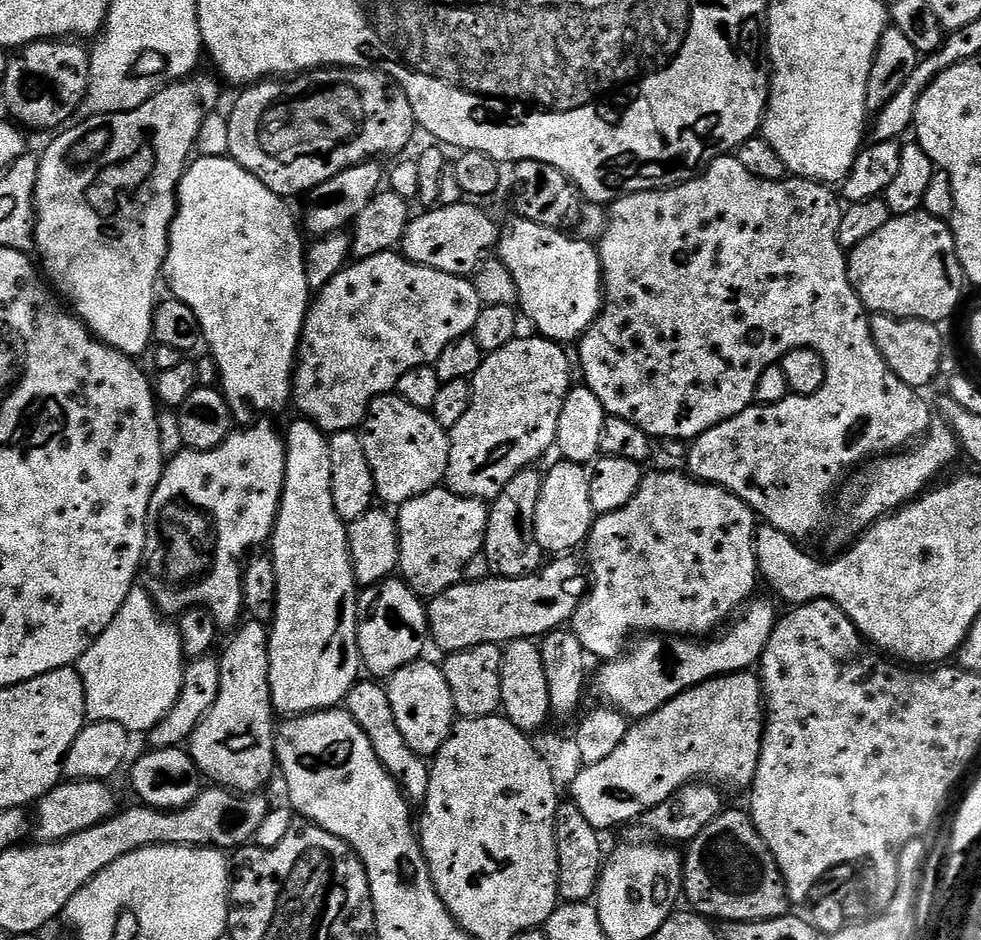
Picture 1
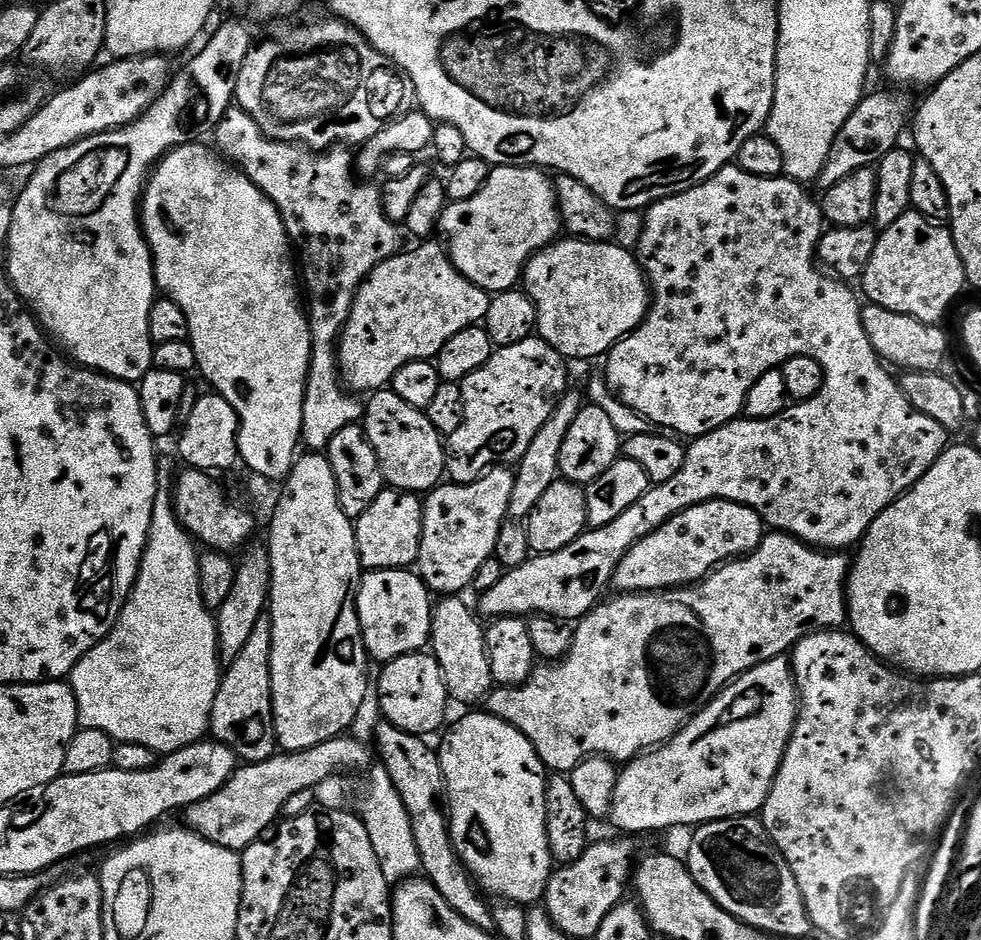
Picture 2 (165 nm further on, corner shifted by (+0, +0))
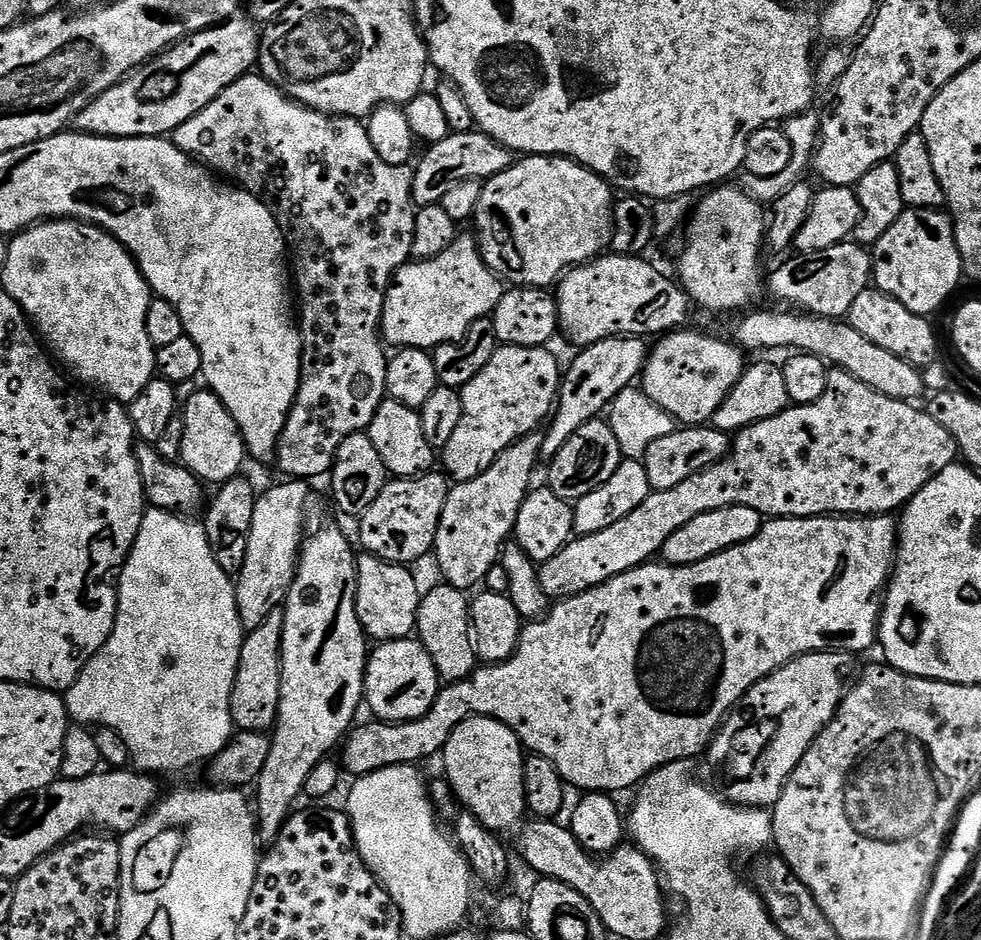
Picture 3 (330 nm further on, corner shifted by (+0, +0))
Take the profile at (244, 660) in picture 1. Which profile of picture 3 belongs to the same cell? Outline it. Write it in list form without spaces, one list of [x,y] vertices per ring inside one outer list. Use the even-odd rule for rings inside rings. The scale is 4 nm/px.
[[[277,610],[269,614],[266,622],[262,622],[262,626],[245,635],[232,691],[232,723],[241,732],[267,733],[276,727],[282,686],[280,643],[283,633],[284,613]]]

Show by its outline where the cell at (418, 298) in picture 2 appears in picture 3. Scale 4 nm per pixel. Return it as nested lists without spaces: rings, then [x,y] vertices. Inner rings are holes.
[[[457,235],[456,241],[446,246],[442,254],[429,260],[416,260],[403,264],[397,270],[396,277],[392,280],[386,294],[380,335],[385,345],[396,350],[401,348],[431,350],[438,347],[439,344],[452,344],[456,340],[461,340],[468,333],[468,328],[474,326],[474,322],[491,317],[496,311],[498,302],[504,297],[505,291],[505,285],[500,277],[484,265],[475,235]]]

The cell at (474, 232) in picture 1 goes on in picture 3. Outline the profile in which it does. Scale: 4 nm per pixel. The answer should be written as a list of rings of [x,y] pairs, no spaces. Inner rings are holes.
[[[524,156],[483,185],[474,235],[484,265],[501,281],[548,290],[569,269],[595,260],[605,251],[612,235],[614,189],[577,160]]]

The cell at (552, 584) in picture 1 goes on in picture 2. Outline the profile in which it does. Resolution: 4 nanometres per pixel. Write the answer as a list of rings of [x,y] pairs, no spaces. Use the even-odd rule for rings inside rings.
[[[729,166],[729,167],[726,167],[726,168],[723,168],[723,169],[722,169],[722,170],[718,170],[718,171],[717,171],[717,172],[716,172],[716,173],[715,173],[715,174],[714,174],[714,175],[713,175],[713,176],[712,176],[712,179],[710,179],[710,180],[707,180],[707,181],[706,181],[706,182],[702,182],[702,183],[701,183],[701,184],[699,184],[699,185],[698,185],[698,186],[694,186],[694,187],[693,187],[693,188],[691,188],[691,189],[690,189],[690,190],[686,190],[686,191],[685,191],[685,192],[679,192],[679,193],[678,193],[678,195],[676,195],[676,196],[667,196],[667,197],[666,197],[666,198],[662,198],[662,199],[661,199],[661,200],[656,200],[656,201],[654,201],[654,203],[653,203],[653,204],[650,204],[650,205],[648,205],[648,207],[647,207],[647,209],[646,209],[646,211],[645,211],[645,212],[644,212],[644,225],[643,225],[643,226],[642,226],[642,232],[641,232],[641,234],[640,234],[640,243],[639,243],[639,244],[637,244],[637,245],[636,245],[636,247],[635,247],[635,249],[634,249],[634,252],[635,252],[635,255],[636,255],[636,256],[637,256],[637,257],[638,257],[638,259],[639,259],[639,263],[640,263],[640,266],[641,266],[641,267],[642,267],[642,268],[643,268],[643,271],[644,271],[644,277],[645,277],[645,279],[646,279],[646,280],[647,280],[647,281],[648,281],[648,287],[649,287],[649,289],[650,289],[650,291],[651,291],[651,304],[650,304],[650,305],[649,305],[649,307],[648,307],[648,312],[647,312],[647,313],[646,313],[646,314],[645,314],[645,318],[644,318],[644,320],[643,320],[643,321],[641,321],[641,323],[640,323],[640,325],[638,325],[638,326],[637,326],[637,328],[635,328],[635,329],[633,329],[633,331],[632,331],[632,332],[631,332],[631,333],[629,333],[629,335],[628,335],[628,336],[625,336],[625,337],[624,337],[624,338],[623,338],[623,339],[621,339],[621,340],[619,340],[619,341],[617,341],[617,343],[616,343],[616,344],[615,344],[615,345],[613,345],[613,347],[612,347],[612,348],[611,348],[611,349],[609,349],[609,351],[608,351],[608,352],[607,352],[607,353],[606,353],[606,359],[605,359],[605,360],[604,360],[604,361],[603,361],[603,363],[604,363],[604,362],[605,362],[605,364],[604,364],[604,365],[602,365],[602,371],[603,371],[603,374],[604,374],[604,381],[605,381],[605,383],[607,383],[607,384],[608,384],[608,388],[609,388],[609,390],[610,390],[610,391],[612,391],[612,393],[613,393],[613,395],[615,395],[615,396],[616,396],[616,397],[617,397],[617,399],[619,399],[619,400],[621,400],[621,401],[622,401],[622,403],[624,403],[624,404],[625,404],[625,405],[626,405],[626,406],[628,406],[628,407],[629,407],[629,408],[630,408],[630,410],[634,410],[634,411],[636,411],[636,412],[637,412],[637,414],[638,414],[638,415],[640,415],[640,416],[641,416],[641,418],[642,418],[642,419],[644,419],[644,420],[647,420],[647,421],[648,421],[648,423],[649,423],[649,425],[652,425],[652,426],[655,426],[655,427],[658,427],[658,428],[659,428],[659,429],[662,429],[662,430],[665,430],[665,431],[668,431],[668,432],[671,432],[671,433],[674,433],[674,434],[677,434],[677,435],[680,435],[680,436],[681,436],[681,437],[684,437],[684,436],[700,436],[700,437],[698,437],[698,438],[697,438],[697,440],[696,440],[696,444],[692,444],[692,445],[691,445],[691,444],[690,444],[690,443],[689,443],[689,444],[688,444],[688,445],[687,445],[687,448],[686,448],[686,451],[685,451],[685,454],[684,454],[684,465],[683,465],[683,466],[682,466],[682,470],[678,470],[678,474],[674,474],[674,478],[670,478],[670,482],[662,482],[662,483],[661,483],[661,484],[653,484],[653,485],[651,485],[651,487],[649,487],[649,490],[648,490],[648,492],[647,492],[647,493],[646,493],[646,494],[642,494],[642,498],[638,498],[638,502],[634,502],[634,506],[630,506],[630,510],[626,510],[626,511],[624,511],[624,512],[623,512],[623,513],[622,513],[622,514],[618,514],[618,518],[614,518],[614,522],[610,522],[610,523],[609,523],[609,524],[607,524],[607,525],[606,525],[606,526],[602,526],[602,527],[601,527],[601,528],[588,528],[588,529],[587,529],[587,530],[585,530],[585,532],[584,532],[584,533],[583,533],[583,534],[582,534],[582,535],[580,535],[580,536],[579,536],[579,537],[578,537],[578,539],[576,539],[576,540],[575,540],[575,541],[574,541],[574,542],[570,542],[570,546],[562,546],[562,550],[558,550],[558,551],[557,551],[557,552],[542,552],[542,553],[539,553],[539,554],[536,554],[536,555],[533,555],[533,556],[532,556],[532,557],[531,557],[531,558],[530,558],[530,559],[528,559],[528,560],[527,560],[527,561],[526,561],[526,562],[525,562],[525,564],[523,564],[523,565],[522,565],[522,566],[518,566],[518,567],[517,567],[517,568],[509,568],[509,569],[507,569],[507,571],[505,571],[505,573],[504,573],[504,577],[503,577],[503,578],[502,578],[502,582],[498,582],[498,583],[497,583],[497,584],[496,584],[496,585],[494,585],[494,586],[490,586],[490,590],[486,590],[486,591],[485,591],[485,592],[482,592],[482,593],[479,593],[479,596],[478,596],[478,600],[480,600],[480,608],[479,608],[479,607],[478,607],[478,612],[479,612],[479,615],[480,615],[480,616],[481,616],[481,617],[484,617],[484,618],[499,618],[499,617],[501,617],[501,616],[519,616],[519,617],[521,617],[521,618],[531,618],[531,617],[533,617],[533,616],[535,616],[535,615],[537,615],[537,614],[539,614],[539,615],[542,615],[542,616],[556,616],[556,617],[558,617],[558,619],[559,619],[559,620],[566,620],[566,621],[569,621],[569,622],[576,622],[576,621],[579,621],[579,619],[580,619],[580,617],[582,617],[582,616],[584,616],[584,615],[585,615],[585,614],[586,614],[586,613],[587,613],[587,612],[590,612],[590,611],[592,611],[592,609],[593,609],[593,608],[595,608],[595,607],[596,607],[596,605],[597,605],[597,604],[599,604],[599,603],[601,603],[601,600],[602,600],[602,597],[603,597],[603,596],[604,596],[604,595],[605,595],[605,593],[604,593],[604,594],[603,594],[603,592],[604,592],[604,587],[605,587],[605,588],[606,588],[606,589],[607,589],[607,588],[608,588],[608,587],[609,587],[609,585],[611,585],[611,583],[612,583],[612,573],[613,573],[613,572],[615,572],[615,571],[616,571],[616,564],[617,564],[617,563],[618,563],[618,562],[622,562],[622,558],[623,558],[623,557],[624,557],[624,556],[625,556],[625,555],[626,555],[626,554],[627,554],[627,553],[628,553],[628,551],[630,551],[630,550],[631,550],[631,548],[632,548],[632,547],[634,547],[634,546],[635,546],[635,544],[636,544],[636,543],[637,543],[637,542],[638,542],[638,541],[639,541],[639,540],[640,540],[640,539],[641,539],[641,538],[643,538],[643,536],[648,536],[648,535],[650,535],[650,534],[651,534],[651,533],[652,533],[652,532],[653,532],[653,531],[654,531],[654,530],[658,530],[658,529],[659,529],[659,528],[661,528],[661,527],[662,527],[662,526],[663,526],[663,524],[665,524],[665,523],[666,523],[666,521],[668,521],[668,520],[669,520],[669,519],[670,519],[670,518],[674,518],[674,517],[675,517],[675,516],[677,516],[677,515],[678,515],[678,514],[682,514],[682,510],[686,510],[686,509],[687,509],[687,508],[689,508],[689,507],[690,507],[690,506],[694,506],[694,505],[695,505],[695,504],[701,504],[701,503],[702,503],[702,502],[710,502],[710,501],[711,501],[711,500],[729,500],[729,501],[730,501],[730,502],[738,502],[738,503],[739,503],[739,504],[741,504],[741,505],[742,505],[742,506],[746,506],[746,507],[747,507],[747,508],[753,508],[753,509],[754,509],[754,510],[755,510],[755,511],[756,511],[756,512],[757,512],[757,513],[758,513],[758,515],[759,515],[759,516],[760,516],[760,519],[761,519],[761,520],[763,520],[763,521],[764,521],[764,523],[765,523],[765,525],[767,525],[767,527],[768,527],[768,528],[769,528],[769,529],[772,529],[772,530],[775,530],[775,531],[778,531],[778,532],[787,532],[787,533],[788,533],[788,535],[790,535],[790,536],[794,536],[794,537],[796,537],[796,539],[798,539],[798,540],[803,540],[803,541],[804,541],[804,543],[805,543],[805,544],[810,544],[810,545],[812,545],[812,547],[814,547],[814,548],[819,548],[819,549],[821,549],[821,550],[848,550],[848,549],[844,549],[844,548],[848,548],[848,547],[850,547],[850,546],[851,546],[851,544],[852,544],[852,547],[853,547],[853,546],[856,546],[856,545],[859,545],[859,543],[860,543],[860,541],[861,541],[861,540],[863,540],[863,539],[864,539],[864,535],[865,535],[865,534],[866,534],[866,533],[868,533],[868,528],[869,528],[869,527],[870,527],[870,525],[871,525],[871,524],[872,524],[872,523],[873,523],[873,522],[874,522],[874,518],[878,518],[878,514],[882,514],[882,510],[886,510],[886,506],[890,506],[890,505],[891,505],[891,504],[892,504],[892,503],[894,503],[894,502],[895,502],[895,500],[897,500],[897,498],[898,498],[898,497],[900,497],[900,495],[902,495],[902,493],[903,493],[903,492],[905,492],[905,490],[907,490],[907,489],[908,489],[908,488],[912,488],[912,487],[913,487],[913,486],[914,486],[914,482],[918,482],[918,478],[922,478],[922,474],[926,474],[926,470],[930,470],[930,466],[934,466],[934,462],[938,462],[938,458],[939,458],[939,457],[940,457],[940,455],[941,455],[941,454],[943,454],[943,453],[944,453],[944,449],[945,449],[945,448],[947,448],[947,447],[949,447],[949,444],[950,444],[950,433],[948,433],[948,432],[947,432],[947,430],[945,430],[945,429],[944,429],[944,428],[943,428],[943,427],[942,427],[942,426],[938,426],[938,422],[934,422],[934,418],[926,418],[926,414],[922,414],[922,413],[921,413],[921,412],[919,412],[919,411],[918,411],[918,410],[914,410],[914,406],[910,406],[910,402],[909,402],[909,401],[908,401],[908,399],[907,399],[907,398],[906,398],[906,394],[902,394],[902,390],[901,390],[901,389],[900,389],[900,382],[899,382],[899,379],[897,379],[897,377],[896,377],[896,376],[895,376],[895,375],[894,375],[894,376],[893,376],[893,377],[892,377],[892,376],[891,376],[891,374],[892,374],[892,375],[893,375],[893,373],[892,373],[892,372],[891,372],[891,371],[889,371],[889,369],[888,369],[888,368],[887,368],[887,367],[885,367],[885,365],[884,365],[884,364],[883,364],[883,363],[882,363],[882,361],[881,361],[881,359],[880,359],[880,357],[879,357],[879,356],[877,356],[877,355],[876,355],[876,351],[875,351],[875,350],[874,350],[874,346],[870,346],[870,338],[866,338],[866,330],[865,330],[865,329],[864,329],[864,327],[863,327],[863,326],[862,326],[862,314],[861,314],[861,313],[860,313],[860,310],[861,310],[861,307],[862,307],[862,304],[861,304],[861,301],[859,301],[859,302],[858,302],[858,301],[856,301],[856,296],[855,296],[855,294],[854,294],[854,293],[852,293],[852,292],[851,292],[851,290],[850,290],[850,289],[848,289],[848,288],[851,288],[851,287],[849,287],[849,285],[848,285],[848,284],[847,284],[847,283],[845,283],[845,281],[843,281],[843,280],[841,280],[841,279],[839,279],[839,278],[837,278],[837,277],[835,277],[835,276],[833,276],[833,275],[831,275],[831,274],[829,274],[829,273],[828,273],[828,272],[827,272],[827,271],[824,271],[824,270],[821,270],[821,269],[820,269],[820,268],[819,268],[819,267],[818,267],[818,245],[819,245],[819,242],[820,242],[820,238],[821,238],[821,236],[823,236],[823,235],[824,235],[824,233],[825,233],[825,231],[826,231],[826,221],[825,221],[825,219],[824,219],[824,209],[823,209],[823,207],[821,207],[821,205],[820,205],[820,204],[819,204],[819,203],[817,203],[817,201],[816,201],[816,204],[815,204],[815,202],[814,202],[814,201],[812,201],[812,196],[811,196],[811,194],[810,194],[810,193],[808,193],[808,192],[807,192],[807,190],[806,190],[806,189],[804,189],[804,188],[807,188],[807,187],[805,187],[805,185],[804,185],[804,184],[803,184],[803,183],[801,183],[801,181],[799,181],[799,180],[790,180],[790,179],[787,179],[787,178],[762,178],[762,177],[761,177],[761,176],[752,176],[752,175],[750,175],[750,173],[748,173],[748,172],[747,172],[747,171],[746,171],[746,170],[742,170],[742,169],[741,169],[741,168],[740,168],[740,167],[739,167],[739,166]],[[792,357],[810,357],[810,358],[814,358],[814,359],[815,359],[815,360],[819,360],[819,361],[821,361],[821,362],[829,362],[829,361],[828,361],[828,360],[844,360],[844,364],[840,364],[840,365],[838,365],[838,366],[837,366],[837,368],[831,368],[831,366],[828,366],[828,367],[825,367],[825,370],[824,370],[824,385],[823,385],[823,386],[822,386],[822,390],[818,390],[818,394],[817,394],[817,395],[816,395],[816,396],[815,396],[815,397],[814,397],[814,398],[810,398],[810,399],[809,399],[809,400],[801,400],[801,401],[799,401],[799,402],[796,402],[796,403],[793,403],[793,404],[792,404],[792,405],[791,405],[791,406],[790,406],[790,407],[788,407],[788,408],[786,408],[786,409],[785,409],[785,410],[784,410],[784,411],[782,411],[782,412],[780,412],[780,413],[778,413],[778,415],[777,415],[777,416],[775,416],[775,417],[774,417],[774,418],[770,418],[770,419],[769,419],[769,420],[749,420],[749,419],[747,419],[747,418],[739,418],[739,419],[740,419],[740,420],[732,420],[732,421],[730,421],[730,420],[731,420],[731,419],[732,419],[732,418],[734,418],[734,417],[736,417],[736,416],[738,416],[738,417],[739,417],[739,414],[740,414],[740,413],[741,413],[741,412],[742,412],[742,411],[743,411],[743,409],[744,409],[744,404],[745,404],[745,400],[746,400],[746,394],[748,394],[748,393],[749,393],[749,390],[750,390],[750,387],[752,387],[752,386],[754,386],[754,382],[758,382],[758,378],[760,378],[760,377],[762,377],[762,376],[763,376],[763,375],[764,375],[764,374],[766,374],[766,373],[768,373],[768,372],[769,372],[769,371],[770,371],[770,370],[771,370],[771,369],[774,369],[774,368],[780,368],[780,367],[783,367],[783,364],[784,364],[784,363],[785,363],[785,362],[786,362],[786,361],[788,361],[788,360],[789,360],[789,359],[790,359],[790,358],[792,358]]]

